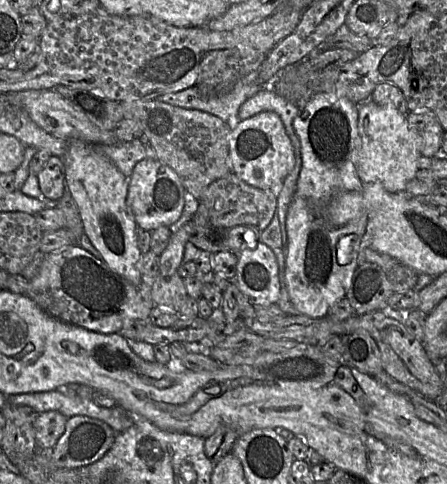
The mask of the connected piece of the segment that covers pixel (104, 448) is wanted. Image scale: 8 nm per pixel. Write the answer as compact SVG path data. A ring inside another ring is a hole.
M88 416L68 418L64 433L52 448L51 460L58 468L80 468L101 459L112 447L117 433L102 420Z

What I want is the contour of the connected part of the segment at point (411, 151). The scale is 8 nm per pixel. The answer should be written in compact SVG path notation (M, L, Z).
M368 99L358 109L358 173L363 183L380 183L390 193L405 193L407 183L414 178L422 157L422 137L409 125L406 115L394 106L378 105Z

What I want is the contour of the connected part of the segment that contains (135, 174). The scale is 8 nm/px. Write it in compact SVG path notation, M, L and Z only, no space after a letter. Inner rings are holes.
M158 159L139 161L129 178L126 206L137 228L152 231L160 226L170 227L182 215L186 202L186 190L178 174Z

